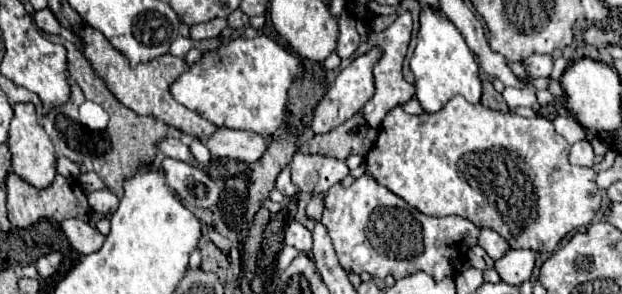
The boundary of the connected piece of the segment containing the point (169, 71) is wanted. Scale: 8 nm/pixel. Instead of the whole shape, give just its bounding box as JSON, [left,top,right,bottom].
[77,26,217,140]

